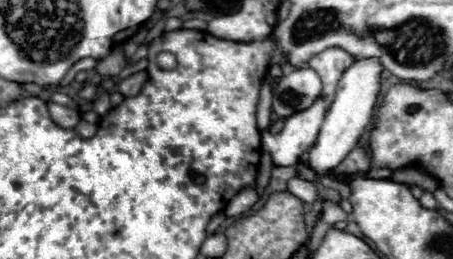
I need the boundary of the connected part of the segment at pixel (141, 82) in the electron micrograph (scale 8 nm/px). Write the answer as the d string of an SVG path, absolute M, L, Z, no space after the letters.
M141 70L141 72L135 72L131 74L129 78L125 78L121 84L119 84L119 92L123 96L135 96L139 94L139 90L145 86L147 82L147 70Z

